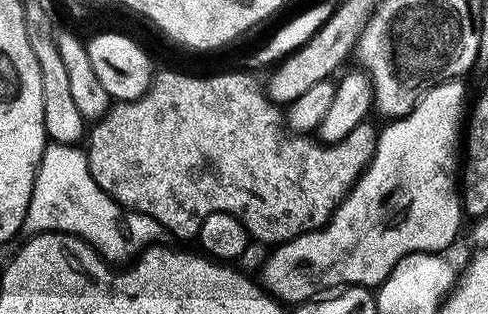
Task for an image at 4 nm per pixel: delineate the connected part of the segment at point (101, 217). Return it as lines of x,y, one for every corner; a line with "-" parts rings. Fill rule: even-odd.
47,143
46,153
42,155
42,161
38,164
38,174
34,178
32,198
22,227
30,234
68,232
72,236
77,236
79,240
86,241
95,252
102,249
102,236
114,236
114,244
110,244
110,262
120,262
120,260
126,259
129,261
135,255
134,251
130,249
130,244
134,244
134,236
139,236
139,232
134,232
134,228
138,228
138,224
126,224
126,228
122,228
124,209
115,200
110,204
98,204
98,200
102,200
102,195
106,192
92,178
89,159
83,153
81,156
75,148
77,147
73,143

